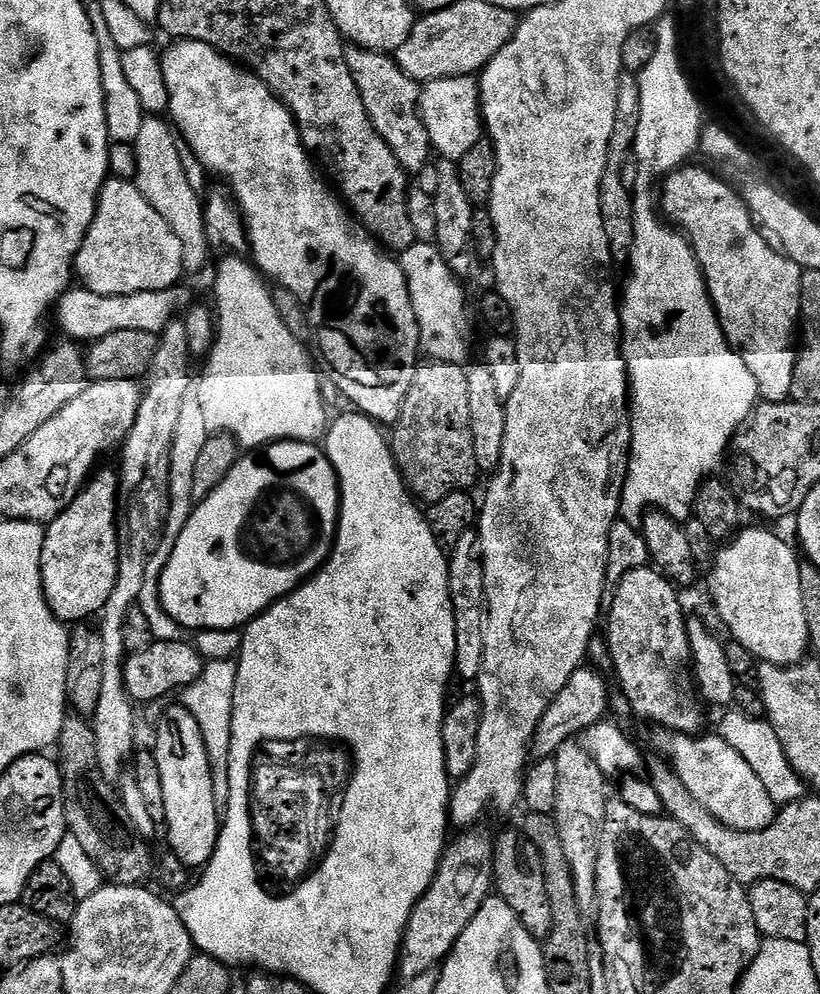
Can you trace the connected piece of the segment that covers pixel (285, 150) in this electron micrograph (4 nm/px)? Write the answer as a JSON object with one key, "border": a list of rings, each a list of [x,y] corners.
{"border":[[[176,40],[169,44],[172,45],[165,52],[164,50],[162,52],[161,68],[162,74],[165,75],[166,92],[169,95],[169,104],[166,112],[170,117],[171,123],[174,125],[175,131],[182,137],[187,151],[189,148],[196,155],[196,160],[202,167],[209,168],[214,175],[221,176],[232,187],[230,189],[231,195],[236,201],[236,207],[240,209],[243,215],[244,226],[248,233],[251,259],[254,261],[257,269],[269,281],[277,280],[275,283],[279,287],[290,290],[300,299],[300,303],[306,306],[308,322],[314,329],[314,336],[316,332],[316,340],[320,343],[321,354],[328,359],[329,366],[333,368],[331,371],[337,377],[340,375],[344,379],[337,379],[335,381],[336,389],[338,389],[342,396],[348,399],[349,405],[355,411],[364,413],[364,415],[369,416],[371,420],[376,421],[381,426],[395,425],[396,419],[400,417],[402,402],[410,390],[410,382],[414,378],[418,367],[416,355],[421,355],[422,352],[420,347],[420,327],[416,322],[414,306],[410,298],[408,279],[402,270],[399,259],[395,255],[389,254],[377,243],[372,233],[337,199],[334,192],[334,197],[332,197],[331,190],[320,181],[319,174],[312,169],[312,164],[314,165],[313,157],[310,155],[308,149],[304,147],[304,143],[300,137],[300,125],[297,124],[296,119],[292,116],[288,105],[283,104],[256,77],[255,72],[241,66],[237,61],[225,56],[223,52],[220,52],[217,48],[210,46],[206,42]]]}

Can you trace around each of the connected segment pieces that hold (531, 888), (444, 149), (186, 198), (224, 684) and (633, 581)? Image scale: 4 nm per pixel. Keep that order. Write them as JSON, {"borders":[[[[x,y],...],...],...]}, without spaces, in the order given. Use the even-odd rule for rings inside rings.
{"borders":[[[[523,831],[504,832],[494,840],[492,850],[492,878],[495,891],[518,914],[518,922],[526,926],[528,933],[538,941],[550,934],[554,914],[550,910],[550,894],[546,894],[546,882],[542,874],[542,858],[538,846],[525,838]]],[[[470,76],[427,81],[420,93],[420,117],[430,134],[435,155],[453,162],[460,161],[470,146],[482,140],[479,83]]],[[[145,118],[134,147],[136,150],[134,183],[137,190],[146,198],[146,202],[150,202],[150,206],[154,206],[154,210],[158,210],[158,214],[162,214],[162,218],[166,218],[166,222],[170,222],[170,230],[178,234],[178,242],[182,242],[185,273],[202,271],[208,264],[208,252],[210,253],[204,225],[204,204],[202,196],[200,200],[187,170],[184,169],[184,160],[180,157],[182,144],[173,125],[164,118]]],[[[209,659],[200,677],[182,689],[182,707],[194,714],[194,722],[198,722],[198,730],[202,730],[202,742],[206,742],[206,758],[210,762],[210,774],[214,782],[214,806],[221,814],[230,802],[230,746],[234,726],[234,686],[237,678],[235,659]]],[[[649,566],[646,568],[639,568],[638,570],[630,570],[630,574],[626,574],[626,578],[622,578],[622,582],[615,585],[613,594],[610,596],[610,607],[606,612],[606,620],[608,616],[608,633],[606,639],[608,641],[608,649],[612,655],[612,667],[614,669],[614,676],[620,679],[618,684],[619,691],[623,692],[624,697],[630,702],[633,713],[638,717],[641,716],[644,720],[649,720],[652,724],[657,724],[660,728],[669,728],[667,731],[672,734],[696,734],[701,731],[700,728],[704,724],[705,705],[702,703],[701,697],[697,695],[698,689],[695,679],[692,675],[692,670],[689,665],[692,663],[692,651],[690,650],[690,642],[688,641],[688,620],[684,616],[684,608],[680,605],[680,596],[677,585],[673,584],[668,577],[663,576],[661,572],[656,571],[655,568]]]]}

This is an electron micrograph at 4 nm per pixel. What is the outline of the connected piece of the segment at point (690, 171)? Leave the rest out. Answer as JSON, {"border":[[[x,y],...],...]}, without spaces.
{"border":[[[685,166],[663,177],[658,192],[658,204],[663,215],[692,245],[696,261],[704,273],[708,296],[716,307],[716,317],[728,340],[728,345],[746,362],[754,382],[758,382],[760,400],[770,404],[783,404],[791,397],[794,382],[794,366],[797,349],[794,347],[794,333],[800,318],[800,277],[802,269],[784,255],[779,247],[770,243],[769,237],[758,227],[749,212],[743,195],[735,192],[724,180],[719,180],[704,168]]]}

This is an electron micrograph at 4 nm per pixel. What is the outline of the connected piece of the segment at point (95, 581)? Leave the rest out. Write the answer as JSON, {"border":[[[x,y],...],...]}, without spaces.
{"border":[[[103,468],[89,479],[74,502],[70,502],[70,506],[53,518],[42,532],[38,568],[40,584],[44,587],[43,603],[60,622],[88,622],[92,615],[93,619],[103,612],[118,578],[120,482],[113,469],[111,472]]]}

